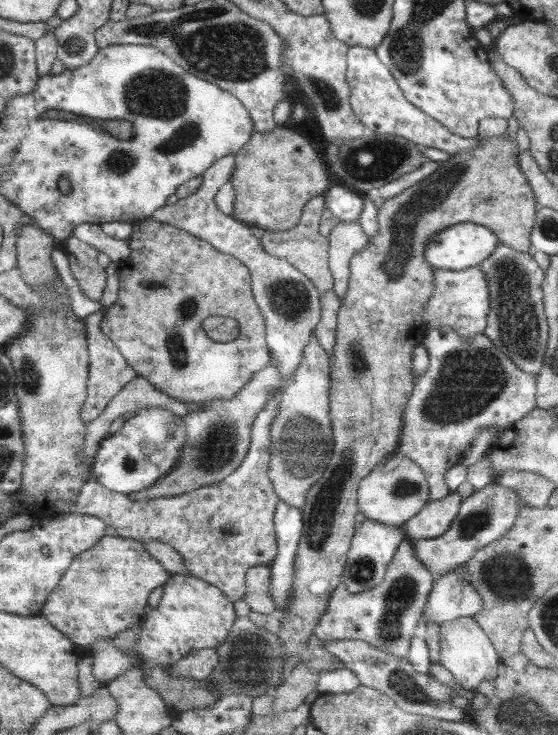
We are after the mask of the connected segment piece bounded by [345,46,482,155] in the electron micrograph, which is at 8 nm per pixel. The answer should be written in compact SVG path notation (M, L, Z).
M350 46L347 52L347 71L345 74L350 89L350 104L356 116L366 128L379 134L397 134L415 144L435 148L448 154L471 151L481 138L464 138L452 134L428 113L416 108L402 92L388 67L379 59L376 51L363 46Z

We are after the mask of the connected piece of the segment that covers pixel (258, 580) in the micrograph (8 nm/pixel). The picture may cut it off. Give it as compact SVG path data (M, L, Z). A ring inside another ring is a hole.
M260 565L250 567L246 573L246 595L243 598L252 611L262 614L277 614L274 601L269 596L269 567Z

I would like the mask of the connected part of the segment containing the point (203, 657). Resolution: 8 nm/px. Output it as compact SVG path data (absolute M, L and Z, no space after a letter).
M215 648L193 650L188 656L171 666L173 674L181 674L185 678L205 680L218 664L219 656Z

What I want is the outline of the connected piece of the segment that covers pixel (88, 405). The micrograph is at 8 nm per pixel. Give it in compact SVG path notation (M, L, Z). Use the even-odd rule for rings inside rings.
M100 311L88 315L85 319L87 328L87 350L89 354L89 377L87 380L87 397L80 409L80 416L85 424L94 420L106 405L118 394L118 391L131 380L137 377L137 372L128 366L127 360L109 338L102 332L100 323L104 314Z

